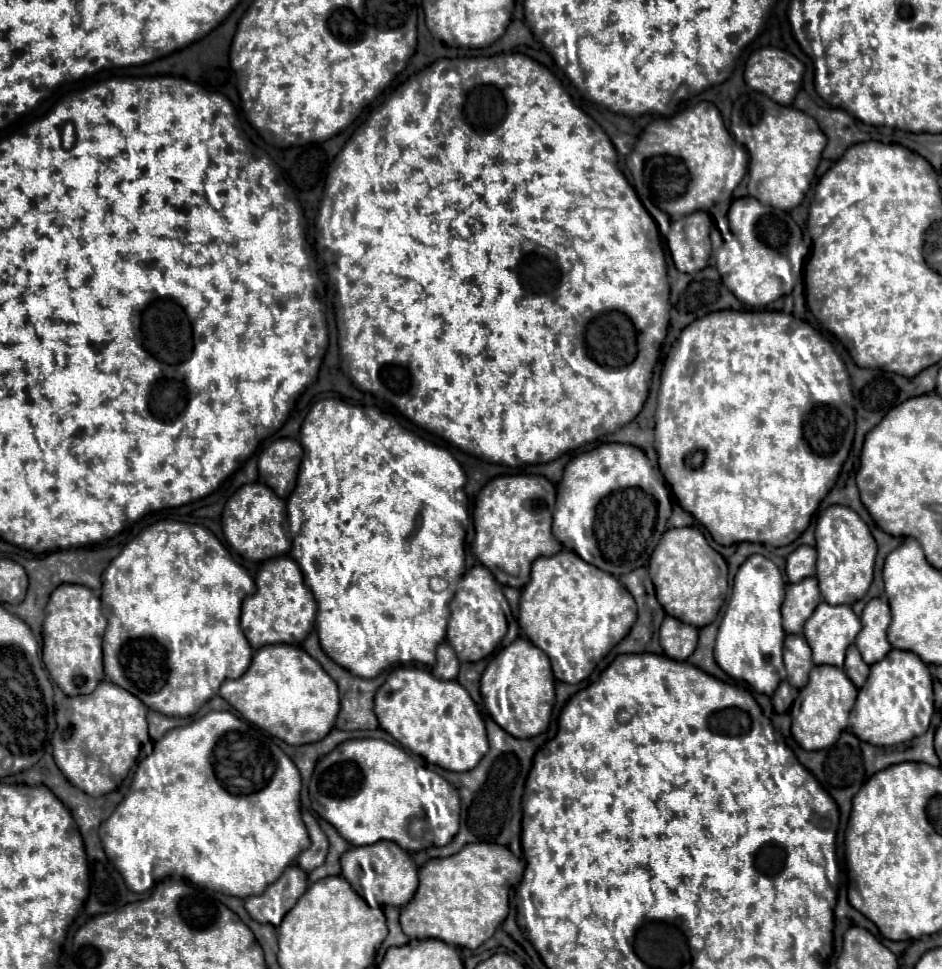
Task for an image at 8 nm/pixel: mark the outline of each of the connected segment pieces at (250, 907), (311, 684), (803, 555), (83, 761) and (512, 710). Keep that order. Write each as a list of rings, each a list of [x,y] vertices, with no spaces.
[[[296,864],[288,866],[284,874],[264,890],[264,894],[250,896],[246,900],[246,910],[256,922],[280,926],[284,914],[306,892],[306,878],[306,872]]]
[[[276,644],[254,652],[250,668],[236,680],[220,686],[220,696],[228,700],[248,722],[284,740],[286,744],[310,744],[322,740],[336,722],[340,710],[338,686],[322,666],[300,646]]]
[[[798,546],[786,558],[786,574],[790,582],[800,582],[816,574],[816,550],[812,546]]]
[[[102,680],[100,686],[92,694],[86,696],[74,696],[66,698],[58,710],[56,710],[56,730],[52,736],[52,754],[56,760],[56,766],[60,772],[82,792],[88,796],[102,796],[106,792],[112,792],[120,786],[120,782],[128,776],[130,768],[136,764],[138,768],[138,754],[145,743],[150,741],[148,733],[148,722],[146,715],[148,708],[134,696],[128,694],[128,690]]]
[[[520,636],[490,660],[480,680],[480,692],[486,710],[498,726],[514,738],[532,738],[548,728],[554,706],[554,684],[548,656],[528,638]]]

